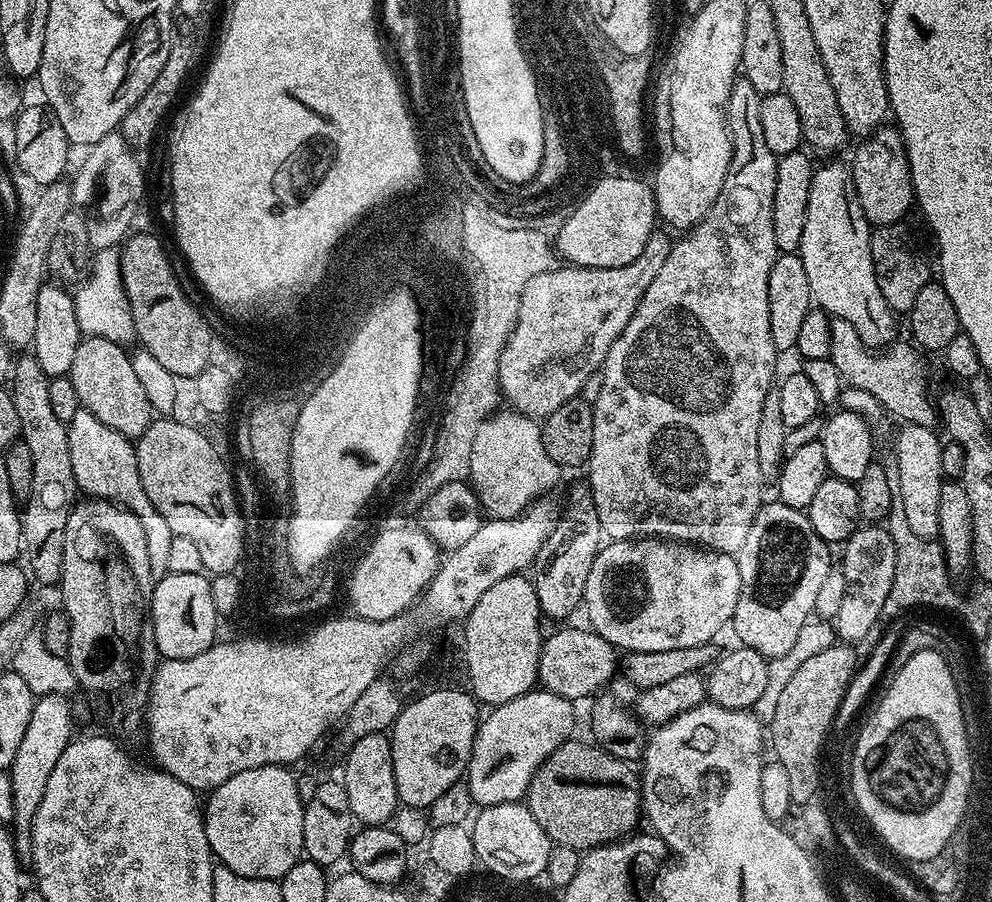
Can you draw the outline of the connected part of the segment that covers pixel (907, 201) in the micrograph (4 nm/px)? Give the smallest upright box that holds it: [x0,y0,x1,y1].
[850,126,914,226]

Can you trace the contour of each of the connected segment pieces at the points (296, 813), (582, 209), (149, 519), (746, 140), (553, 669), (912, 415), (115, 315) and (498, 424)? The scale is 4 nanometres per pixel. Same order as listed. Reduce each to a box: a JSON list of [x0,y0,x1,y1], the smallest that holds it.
[[202,764,304,881],[558,180,658,268],[68,411,173,581],[586,79,778,554],[538,628,618,702],[830,318,938,429],[75,248,135,344],[470,410,562,520]]

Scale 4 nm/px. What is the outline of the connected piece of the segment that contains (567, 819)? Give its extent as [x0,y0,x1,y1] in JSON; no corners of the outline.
[526,738,642,850]

